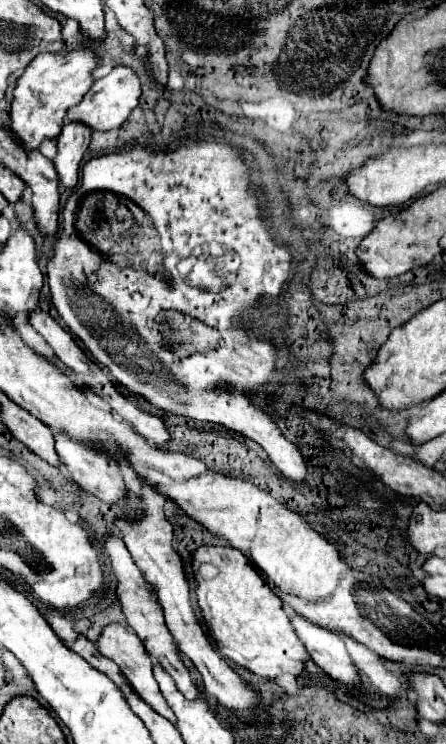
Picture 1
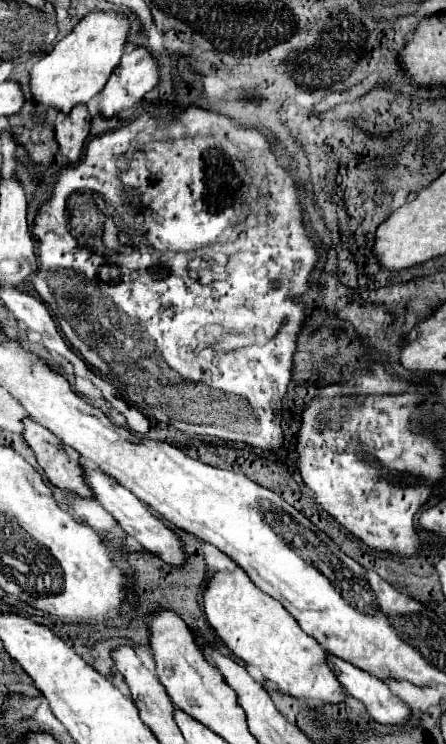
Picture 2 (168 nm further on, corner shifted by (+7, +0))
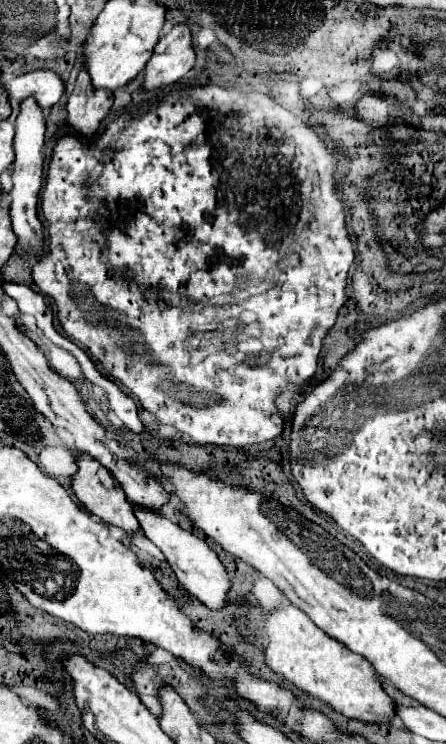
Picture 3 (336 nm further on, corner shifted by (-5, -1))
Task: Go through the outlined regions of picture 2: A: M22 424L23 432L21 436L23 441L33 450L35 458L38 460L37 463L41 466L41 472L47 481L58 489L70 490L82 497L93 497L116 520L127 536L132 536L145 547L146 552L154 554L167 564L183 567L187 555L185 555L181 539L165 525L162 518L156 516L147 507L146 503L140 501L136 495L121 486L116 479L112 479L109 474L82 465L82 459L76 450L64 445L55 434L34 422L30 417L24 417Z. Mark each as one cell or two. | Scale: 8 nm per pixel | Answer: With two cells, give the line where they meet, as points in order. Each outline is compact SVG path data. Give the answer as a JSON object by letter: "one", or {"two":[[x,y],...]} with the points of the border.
{"A":{"two":[[81,464],[83,479],[92,496]]}}

